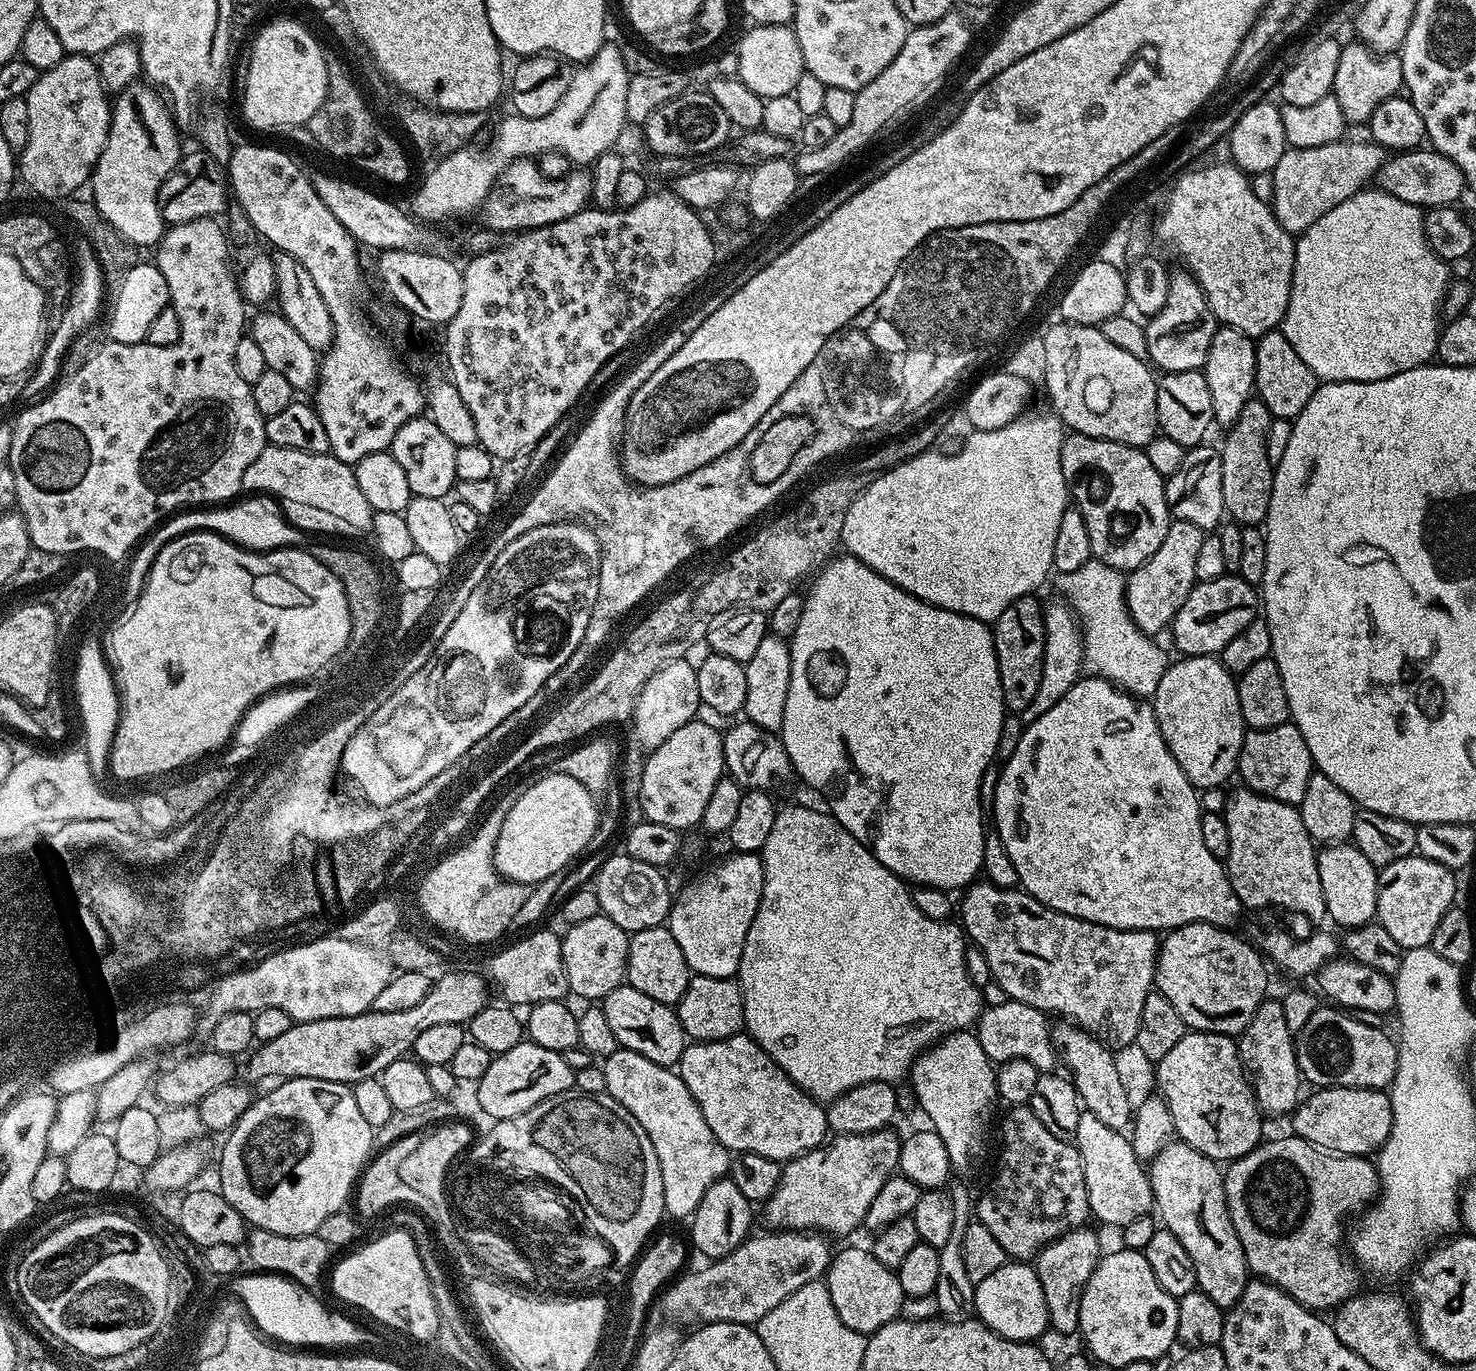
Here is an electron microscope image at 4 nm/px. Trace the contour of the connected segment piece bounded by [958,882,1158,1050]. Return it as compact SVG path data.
M973 882L963 889L961 900L958 900L958 920L962 925L967 939L975 947L986 954L986 966L990 966L990 974L994 984L1004 991L1003 995L1010 1000L1026 1002L1026 1006L1034 1006L1040 1012L1051 1014L1056 1018L1063 1018L1077 1024L1082 1030L1086 1030L1094 1038L1098 1038L1110 1049L1119 1050L1127 1046L1135 1045L1138 1034L1138 1022L1142 1022L1142 1006L1146 998L1154 991L1156 979L1156 953L1158 951L1158 936L1155 932L1139 932L1138 930L1126 930L1125 928L1107 928L1101 924L1095 924L1089 920L1083 920L1070 914L1062 914L1042 902L1038 902L1032 895L1019 887L999 888L987 882Z

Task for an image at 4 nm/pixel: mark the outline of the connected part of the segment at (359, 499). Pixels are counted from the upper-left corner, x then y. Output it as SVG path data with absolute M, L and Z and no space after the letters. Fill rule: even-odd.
M268 444L262 454L246 466L246 474L242 474L242 489L248 494L267 494L280 500L290 499L318 506L335 517L341 517L360 534L367 533L372 526L373 510L358 487L355 467L344 464L331 454L314 454Z

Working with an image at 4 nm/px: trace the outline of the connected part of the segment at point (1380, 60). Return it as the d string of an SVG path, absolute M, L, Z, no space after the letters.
M1359 42L1345 43L1341 47L1331 95L1335 96L1338 106L1342 106L1342 114L1349 125L1367 125L1374 110L1378 110L1386 98L1397 95L1403 88L1404 75L1399 55L1374 52L1368 45Z

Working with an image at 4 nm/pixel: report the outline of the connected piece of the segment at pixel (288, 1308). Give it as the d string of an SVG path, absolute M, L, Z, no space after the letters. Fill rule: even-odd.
M249 1273L237 1275L231 1281L234 1296L249 1312L253 1325L273 1341L294 1348L346 1350L369 1340L369 1332L362 1330L356 1321L329 1311L311 1291L300 1289L289 1278L276 1273Z

